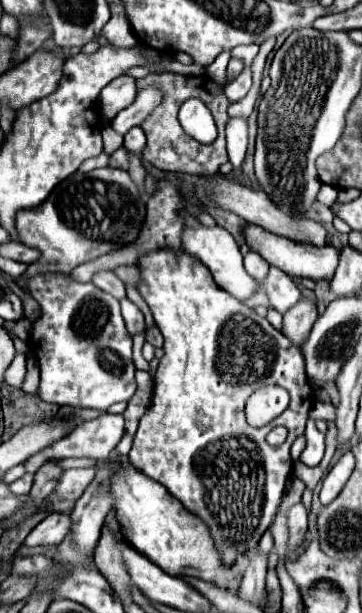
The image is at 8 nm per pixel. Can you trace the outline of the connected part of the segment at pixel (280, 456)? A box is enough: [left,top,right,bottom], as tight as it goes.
[129,247,315,563]

